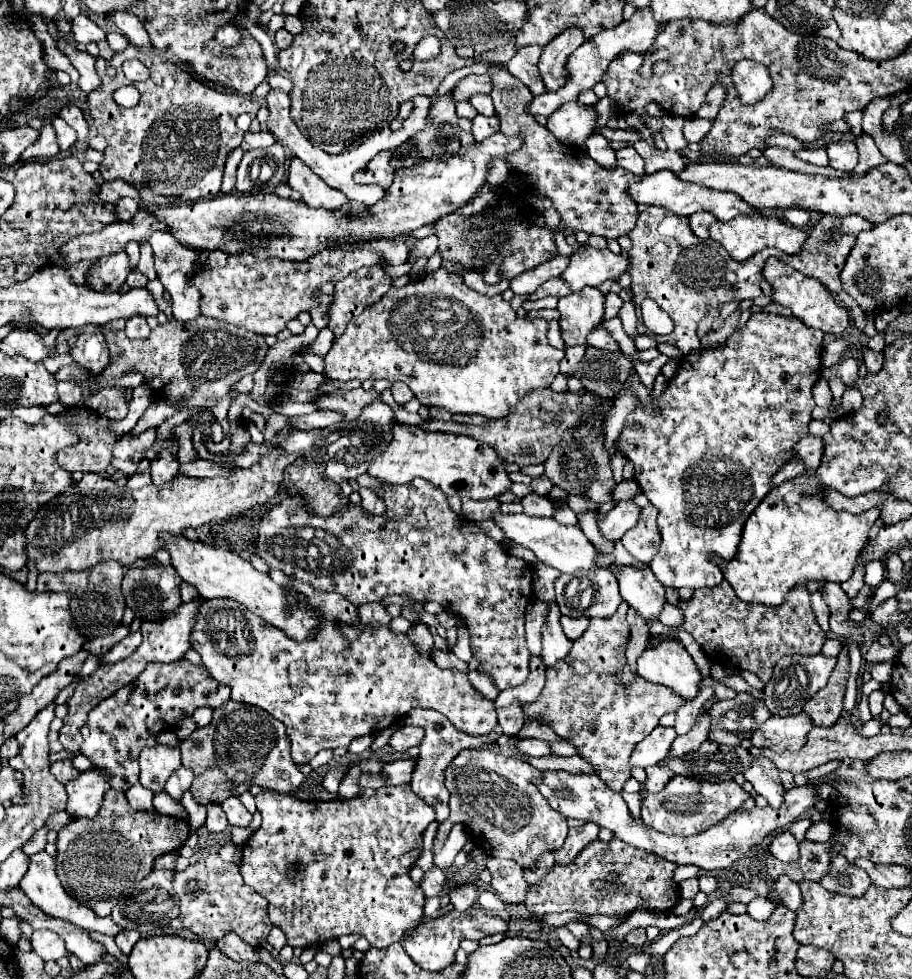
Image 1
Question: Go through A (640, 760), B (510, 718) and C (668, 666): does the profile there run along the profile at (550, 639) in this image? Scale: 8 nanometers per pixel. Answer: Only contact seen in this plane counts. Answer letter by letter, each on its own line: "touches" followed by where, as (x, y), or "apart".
A: apart
B: touches (544, 660)
C: apart

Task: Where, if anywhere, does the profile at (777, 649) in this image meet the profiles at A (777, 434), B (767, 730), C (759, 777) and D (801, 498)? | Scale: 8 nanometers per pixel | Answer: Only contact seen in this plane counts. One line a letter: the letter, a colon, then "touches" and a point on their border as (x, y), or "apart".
A: touches (710, 587)
B: apart
C: apart
D: touches (759, 602)

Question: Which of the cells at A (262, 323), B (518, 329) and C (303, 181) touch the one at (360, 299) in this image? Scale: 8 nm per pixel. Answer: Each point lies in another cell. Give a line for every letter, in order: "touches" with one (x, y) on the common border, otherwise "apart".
A: touches (359, 270)
B: touches (364, 310)
C: apart

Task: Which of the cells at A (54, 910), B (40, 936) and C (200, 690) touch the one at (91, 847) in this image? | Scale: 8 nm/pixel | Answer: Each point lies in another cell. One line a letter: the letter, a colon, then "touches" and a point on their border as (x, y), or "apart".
A: touches (73, 896)
B: apart
C: touches (117, 790)

